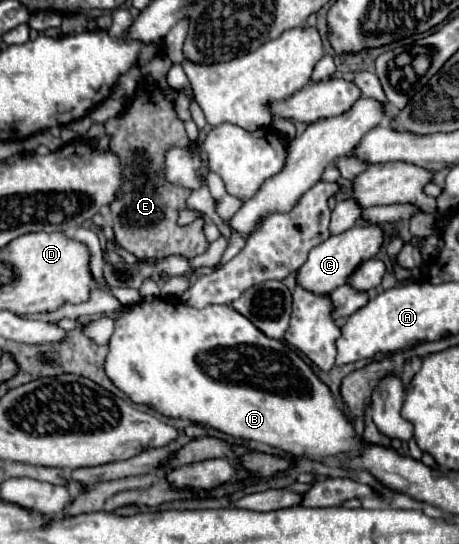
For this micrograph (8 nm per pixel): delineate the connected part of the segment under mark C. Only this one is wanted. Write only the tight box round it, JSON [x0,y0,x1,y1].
[297,220,383,296]

